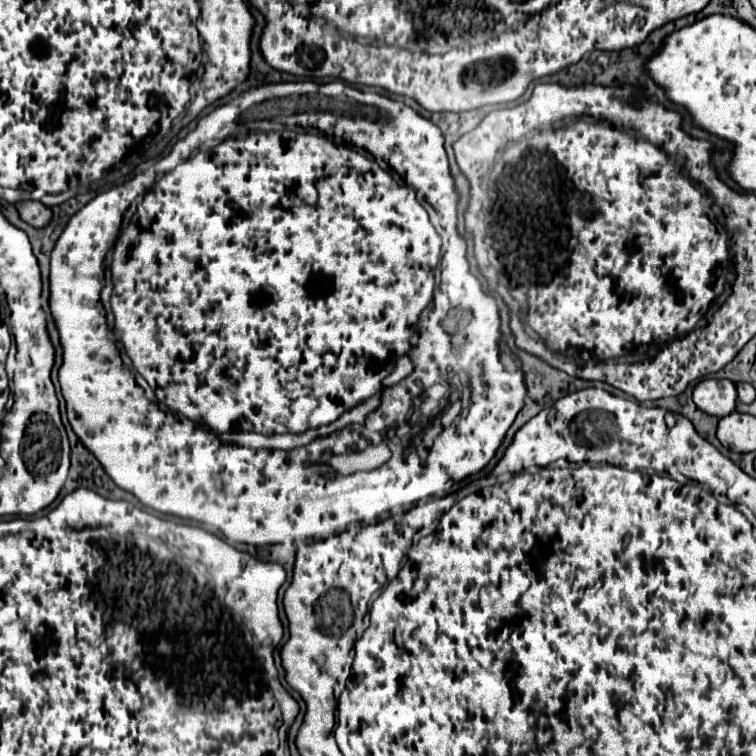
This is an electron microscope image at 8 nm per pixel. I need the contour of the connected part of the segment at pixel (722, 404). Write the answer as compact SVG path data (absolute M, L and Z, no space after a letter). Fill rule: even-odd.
M703 379L697 383L693 389L693 401L695 405L715 417L727 417L729 413L735 411L737 405L737 389L735 383L729 379Z

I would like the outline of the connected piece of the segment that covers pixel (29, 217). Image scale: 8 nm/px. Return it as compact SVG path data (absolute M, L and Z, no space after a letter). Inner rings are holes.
M25 201L25 203L17 203L15 207L19 209L21 219L33 227L45 227L53 217L51 209L39 201Z

